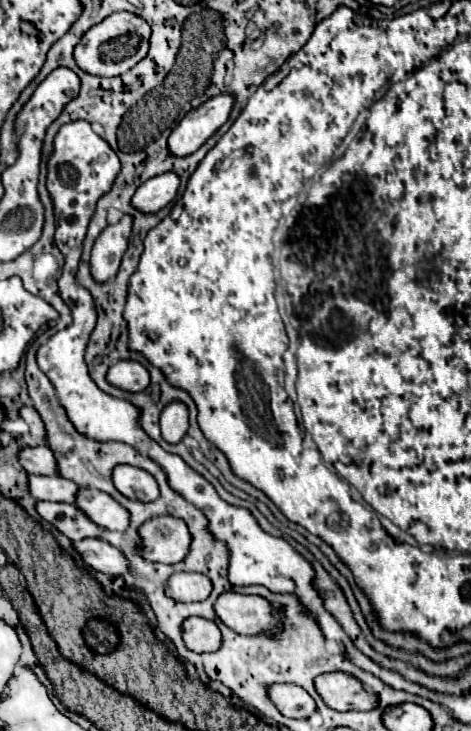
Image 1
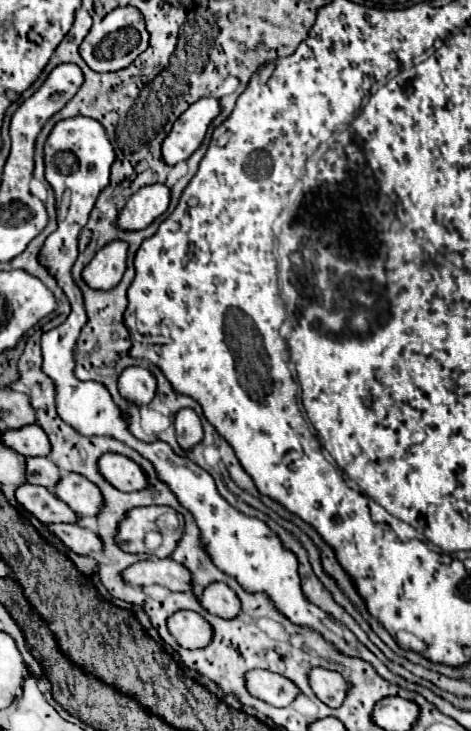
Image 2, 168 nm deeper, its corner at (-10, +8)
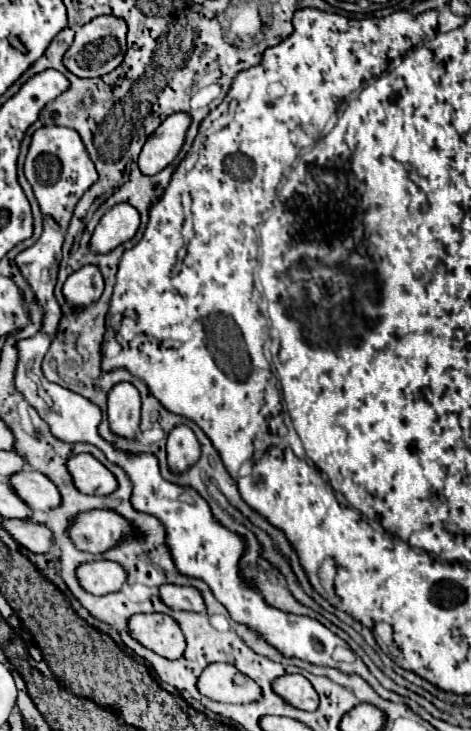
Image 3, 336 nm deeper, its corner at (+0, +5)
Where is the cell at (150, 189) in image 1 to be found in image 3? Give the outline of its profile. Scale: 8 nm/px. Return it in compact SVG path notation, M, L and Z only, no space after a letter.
M116 204L116 208L110 208L100 224L96 226L90 246L94 252L110 252L118 244L130 240L140 226L140 212L132 208L132 204Z

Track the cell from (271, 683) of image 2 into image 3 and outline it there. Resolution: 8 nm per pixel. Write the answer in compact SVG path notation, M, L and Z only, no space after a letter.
M210 664L200 680L198 690L218 702L232 702L232 704L248 704L260 700L262 692L260 686L244 676L236 666L232 664Z

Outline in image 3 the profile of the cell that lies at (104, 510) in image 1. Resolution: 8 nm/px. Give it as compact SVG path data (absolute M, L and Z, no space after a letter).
M22 470L14 476L10 476L10 484L16 490L16 494L34 510L52 510L62 504L60 490L48 476L34 472L34 470Z

